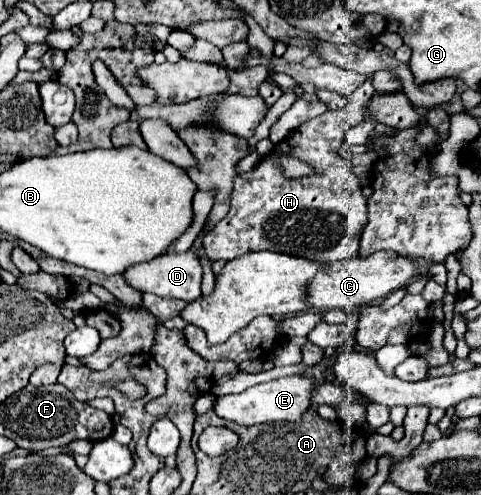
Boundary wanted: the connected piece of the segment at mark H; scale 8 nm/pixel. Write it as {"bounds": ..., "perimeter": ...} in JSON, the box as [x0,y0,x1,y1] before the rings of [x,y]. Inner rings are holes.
{"bounds":[204,77,374,263],"perimeter":[[[368,77],[352,93],[344,109],[326,111],[306,121],[278,145],[280,151],[298,157],[300,161],[310,161],[310,165],[318,169],[314,177],[298,181],[282,177],[276,157],[262,159],[254,171],[238,175],[234,179],[232,207],[228,215],[216,223],[204,239],[206,255],[212,261],[232,261],[246,253],[268,249],[320,263],[358,257],[360,235],[368,221],[368,207],[360,181],[350,171],[352,165],[338,155],[338,149],[344,145],[346,131],[362,121],[362,109],[374,93],[372,77]]]}

